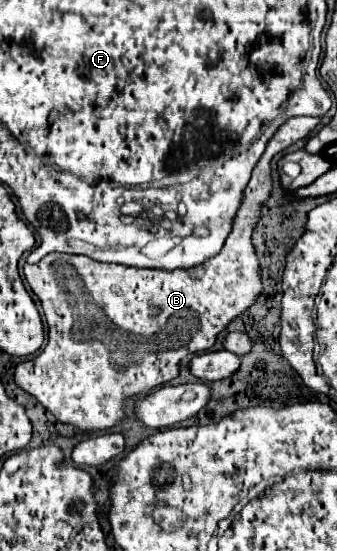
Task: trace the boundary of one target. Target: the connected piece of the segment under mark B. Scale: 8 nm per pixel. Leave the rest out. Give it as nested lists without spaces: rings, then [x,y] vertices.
[[[292,118],[276,130],[274,138],[268,140],[260,162],[252,170],[248,186],[244,188],[244,200],[240,202],[240,210],[236,212],[226,244],[220,254],[196,268],[164,272],[92,262],[92,258],[80,258],[80,254],[46,254],[38,264],[26,264],[24,276],[34,294],[40,298],[48,322],[48,344],[36,358],[16,366],[16,384],[32,394],[60,422],[72,424],[84,432],[100,432],[124,416],[122,402],[126,396],[144,394],[154,386],[176,378],[182,358],[212,348],[216,334],[224,330],[232,318],[252,306],[254,298],[262,292],[258,258],[250,236],[260,218],[260,204],[268,198],[272,188],[270,160],[274,154],[308,136],[318,122],[320,118]]]

